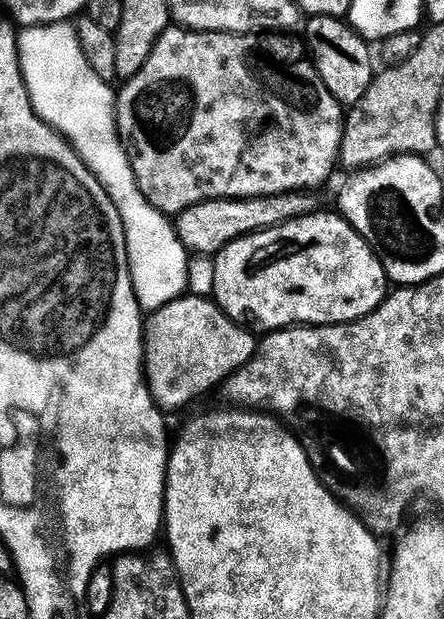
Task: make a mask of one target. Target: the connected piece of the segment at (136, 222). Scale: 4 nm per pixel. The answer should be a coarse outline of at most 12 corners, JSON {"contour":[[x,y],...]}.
{"contour":[[67,23],[18,34],[35,114],[117,207],[137,303],[188,292],[189,254],[137,187],[116,94]]}

